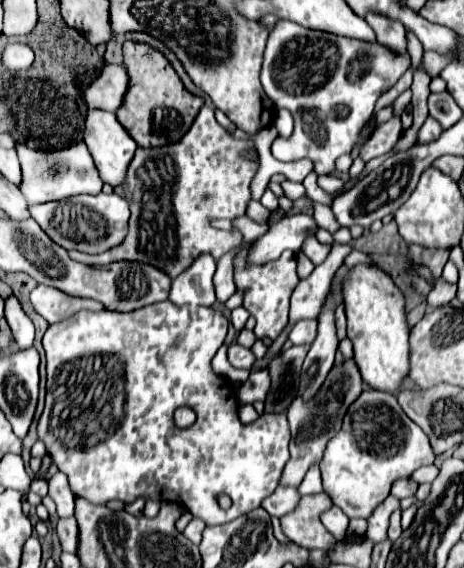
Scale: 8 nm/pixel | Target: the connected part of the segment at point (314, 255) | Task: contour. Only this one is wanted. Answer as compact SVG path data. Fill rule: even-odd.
M307 239L305 241L305 247L301 249L311 261L313 261L313 265L319 265L325 257L327 257L327 253L329 253L329 245L325 245L325 243L319 243L317 239Z

